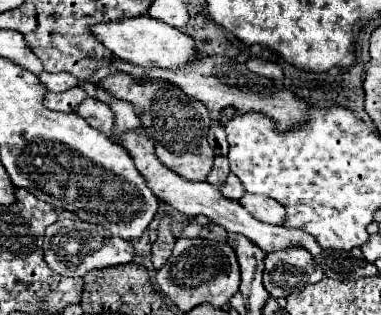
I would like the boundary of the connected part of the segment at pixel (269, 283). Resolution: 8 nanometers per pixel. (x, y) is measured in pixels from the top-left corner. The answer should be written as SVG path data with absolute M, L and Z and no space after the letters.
M281 249L277 253L267 253L265 257L263 285L275 299L301 291L321 279L321 267L305 249Z

